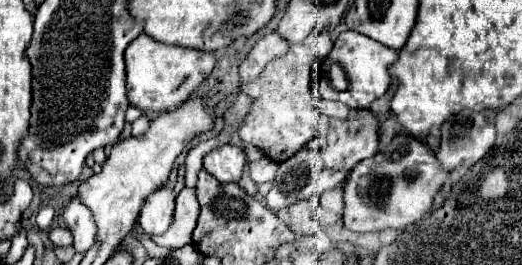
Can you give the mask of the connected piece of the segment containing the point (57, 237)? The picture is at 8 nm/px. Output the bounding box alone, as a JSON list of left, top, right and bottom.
[48,227,72,247]

